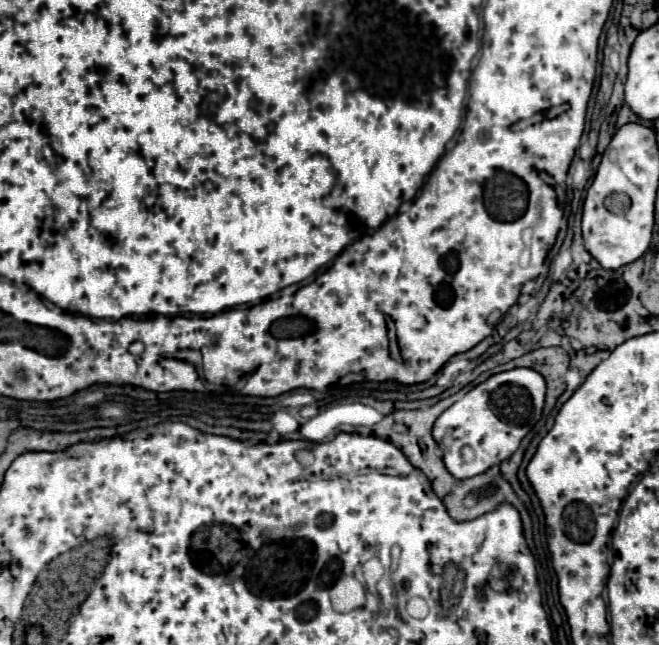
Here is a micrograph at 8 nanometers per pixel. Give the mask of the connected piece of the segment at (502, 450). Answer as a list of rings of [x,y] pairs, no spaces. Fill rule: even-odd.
[[[514,368],[490,376],[486,382],[472,388],[464,398],[442,412],[433,425],[432,436],[444,452],[448,472],[464,480],[482,474],[512,456],[522,438],[540,420],[544,394],[546,382],[540,378],[540,374],[528,368]],[[492,410],[496,412],[496,418],[492,418]],[[464,450],[472,450],[472,458],[466,458]]]

